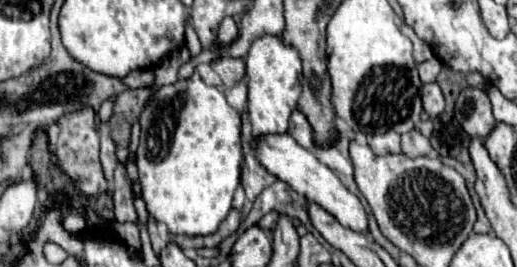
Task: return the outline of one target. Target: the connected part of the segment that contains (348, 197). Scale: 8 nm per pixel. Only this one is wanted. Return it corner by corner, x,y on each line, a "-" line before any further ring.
275,134
275,136
265,136
259,138
255,142
255,150
257,150
257,158
259,162
271,172
275,174
279,180
287,182
295,192
299,192
301,196
305,196
309,202
319,204
321,208
325,208
329,214
333,214
343,226
353,228
355,232
367,234
369,228
369,216
361,204
361,200
349,192
343,182
337,178
337,174
333,170
329,170
325,164
321,164
313,152
301,148
289,134

